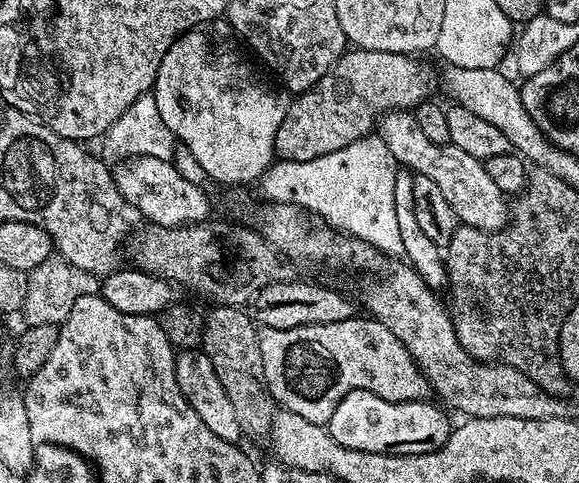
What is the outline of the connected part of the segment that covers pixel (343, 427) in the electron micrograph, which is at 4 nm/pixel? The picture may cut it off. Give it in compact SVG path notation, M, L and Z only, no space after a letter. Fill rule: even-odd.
M366 389L351 391L341 400L339 407L335 407L335 415L331 415L328 423L329 434L343 447L351 447L355 451L371 451L379 455L419 455L430 453L443 443L447 443L451 432L449 425L450 414L440 404L432 405L432 400L423 401L388 401Z

